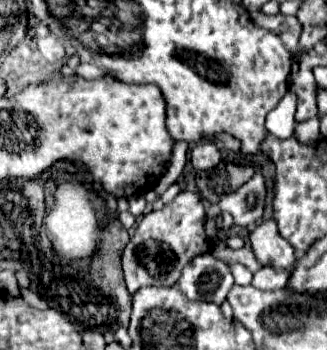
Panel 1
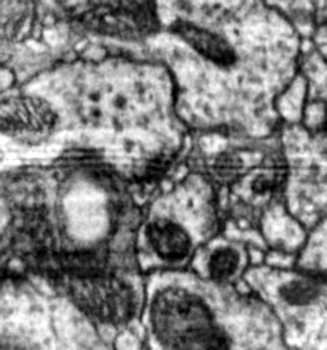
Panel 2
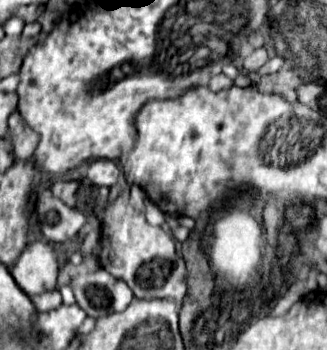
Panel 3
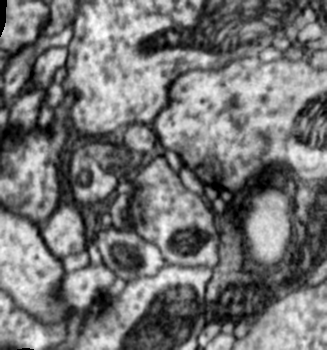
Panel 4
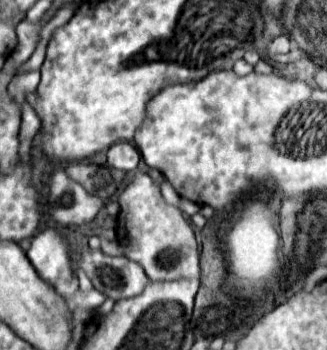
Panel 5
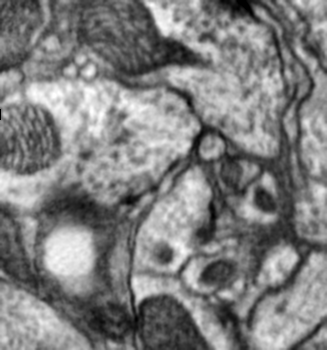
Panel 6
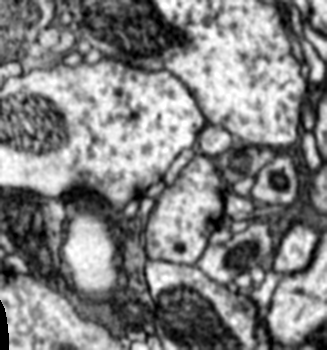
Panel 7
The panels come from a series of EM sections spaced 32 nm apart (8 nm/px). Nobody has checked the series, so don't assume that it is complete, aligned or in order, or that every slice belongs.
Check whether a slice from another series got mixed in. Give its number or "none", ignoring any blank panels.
none

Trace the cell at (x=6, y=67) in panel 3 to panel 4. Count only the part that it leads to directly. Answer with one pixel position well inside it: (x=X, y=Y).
(x=62, y=8)

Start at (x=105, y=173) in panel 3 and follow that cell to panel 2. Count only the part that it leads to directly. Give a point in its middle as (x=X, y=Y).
(x=214, y=143)

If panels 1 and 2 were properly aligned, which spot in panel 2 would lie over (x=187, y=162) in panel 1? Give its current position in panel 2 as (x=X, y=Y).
(x=196, y=148)

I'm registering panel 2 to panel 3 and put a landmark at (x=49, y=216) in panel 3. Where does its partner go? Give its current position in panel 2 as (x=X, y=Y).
(x=266, y=181)

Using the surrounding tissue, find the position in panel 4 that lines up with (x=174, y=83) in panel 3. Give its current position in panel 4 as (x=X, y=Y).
(x=219, y=55)

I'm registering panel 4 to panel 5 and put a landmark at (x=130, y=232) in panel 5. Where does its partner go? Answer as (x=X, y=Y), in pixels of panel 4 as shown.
(x=145, y=210)

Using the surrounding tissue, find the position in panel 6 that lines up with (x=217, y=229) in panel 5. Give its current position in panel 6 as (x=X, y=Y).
(x=112, y=224)

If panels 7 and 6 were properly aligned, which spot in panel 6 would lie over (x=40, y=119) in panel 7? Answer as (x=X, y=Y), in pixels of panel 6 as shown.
(x=36, y=133)

